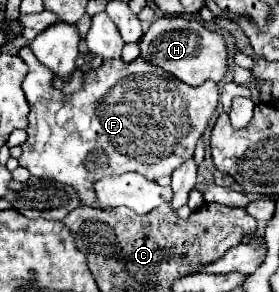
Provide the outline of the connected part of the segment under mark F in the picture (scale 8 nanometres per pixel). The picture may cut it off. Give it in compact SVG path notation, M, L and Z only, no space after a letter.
M30 47L20 49L20 59L28 65L28 75L22 83L24 95L30 103L28 117L28 139L22 145L22 157L18 159L34 177L52 179L62 185L72 185L84 205L96 203L96 193L92 183L106 175L122 175L128 171L152 177L154 181L162 175L170 175L178 165L194 155L196 141L204 133L216 105L220 99L220 89L214 81L206 81L200 87L190 87L164 69L150 65L142 57L132 63L122 63L122 59L108 59L98 69L90 71L84 81L84 89L74 95L64 95L52 87L50 69L44 67L30 51Z

